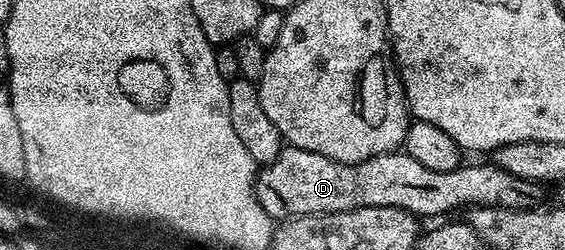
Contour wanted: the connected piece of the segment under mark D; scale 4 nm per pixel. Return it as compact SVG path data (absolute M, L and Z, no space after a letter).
M284 147L256 175L256 198L273 219L341 213L362 207L398 207L420 219L482 205L530 209L537 204L536 189L537 182L518 179L491 163L464 163L454 171L430 171L430 167L422 167L418 159L403 151L383 153L362 163L338 163L314 151Z

